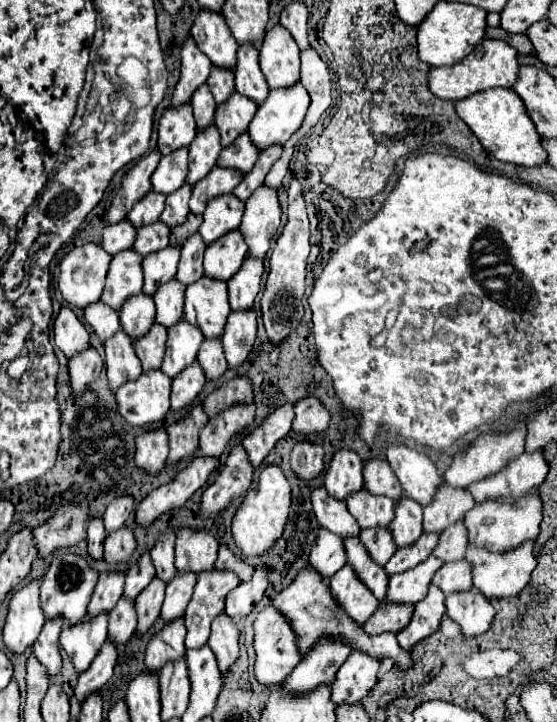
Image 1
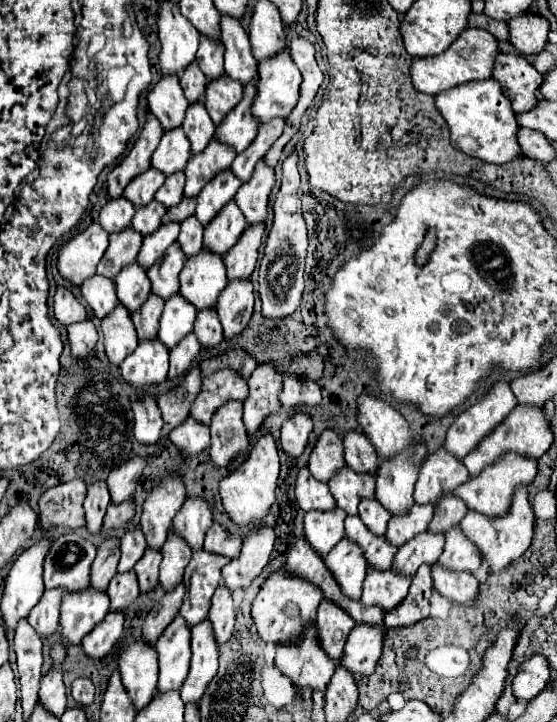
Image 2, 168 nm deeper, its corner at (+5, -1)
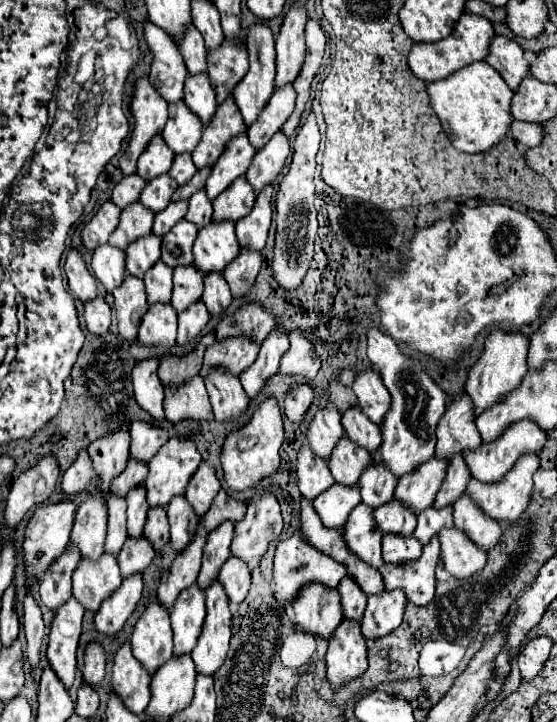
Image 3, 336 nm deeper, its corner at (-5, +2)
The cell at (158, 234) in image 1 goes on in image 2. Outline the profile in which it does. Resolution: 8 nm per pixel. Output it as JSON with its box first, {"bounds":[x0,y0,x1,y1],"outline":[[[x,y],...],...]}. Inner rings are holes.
{"bounds":[133,200,167,236],"outline":[[[153,200],[153,204],[137,210],[137,214],[133,218],[133,230],[139,232],[141,236],[149,236],[149,234],[157,232],[159,226],[161,226],[161,218],[163,218],[165,212],[167,210],[163,208],[163,204],[159,204],[159,202]]]}

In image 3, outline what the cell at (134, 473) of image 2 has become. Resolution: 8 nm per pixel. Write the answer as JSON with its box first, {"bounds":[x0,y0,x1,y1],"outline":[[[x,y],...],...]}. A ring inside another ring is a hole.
{"bounds":[131,421,169,461],"outline":[[[133,421],[131,429],[131,457],[139,461],[149,461],[163,441],[169,439],[167,429],[163,429],[157,423],[147,423],[147,421]]]}

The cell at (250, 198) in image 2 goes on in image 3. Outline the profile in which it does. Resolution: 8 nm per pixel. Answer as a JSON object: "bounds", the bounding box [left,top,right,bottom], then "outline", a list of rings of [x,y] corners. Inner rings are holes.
{"bounds":[247,131,289,191],"outline":[[[283,131],[275,133],[263,149],[257,149],[255,157],[251,159],[251,169],[247,169],[247,179],[255,191],[261,191],[281,173],[287,155],[289,155],[289,137]]]}

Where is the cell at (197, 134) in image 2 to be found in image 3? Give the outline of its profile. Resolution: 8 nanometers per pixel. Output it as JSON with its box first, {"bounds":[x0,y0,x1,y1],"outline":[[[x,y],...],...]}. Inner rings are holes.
{"bounds":[183,73,217,125],"outline":[[[207,73],[187,75],[183,101],[205,125],[211,121],[211,117],[217,109],[217,99],[215,99],[215,91],[211,89]]]}

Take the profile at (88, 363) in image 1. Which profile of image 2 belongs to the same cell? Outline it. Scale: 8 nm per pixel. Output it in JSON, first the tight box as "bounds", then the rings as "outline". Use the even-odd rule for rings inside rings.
{"bounds":[67,320,97,360],"outline":[[[91,320],[71,324],[67,328],[67,340],[69,340],[69,348],[71,348],[71,358],[85,360],[91,356],[95,344],[97,344],[97,330]]]}

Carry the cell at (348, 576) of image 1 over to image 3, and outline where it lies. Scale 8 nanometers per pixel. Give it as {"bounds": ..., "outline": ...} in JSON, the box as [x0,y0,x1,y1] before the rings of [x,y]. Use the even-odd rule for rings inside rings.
{"bounds":[345,503,383,567],"outline":[[[359,503],[345,525],[345,541],[347,547],[363,561],[367,561],[373,567],[383,565],[381,557],[381,535],[379,527],[375,525],[375,519],[371,517],[373,509],[369,505]]]}

